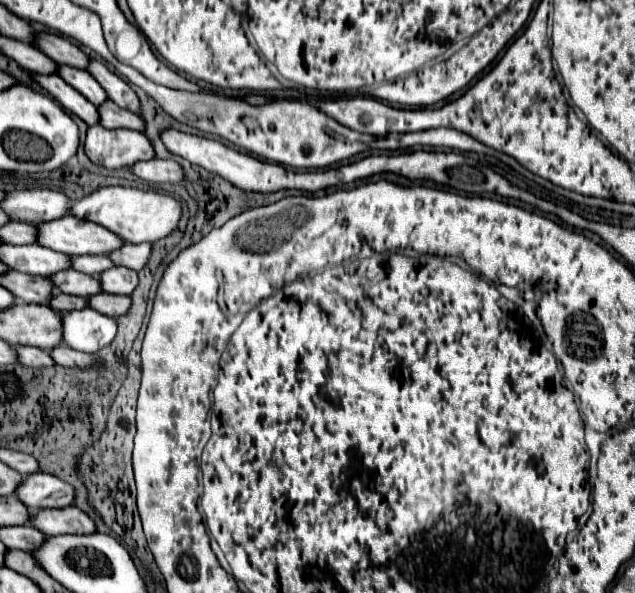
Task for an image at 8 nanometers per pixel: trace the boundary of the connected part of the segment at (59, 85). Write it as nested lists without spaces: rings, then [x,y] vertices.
[[[34,75],[36,81],[48,89],[52,93],[52,97],[70,113],[78,115],[82,121],[86,121],[88,125],[96,125],[100,115],[98,115],[98,107],[92,105],[84,95],[80,95],[74,87],[70,87],[62,77],[58,75]]]

